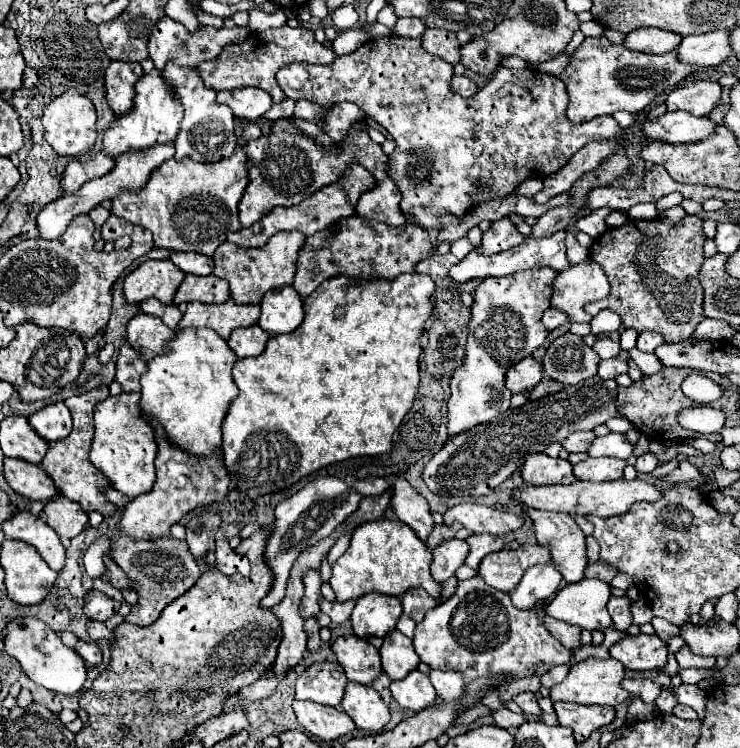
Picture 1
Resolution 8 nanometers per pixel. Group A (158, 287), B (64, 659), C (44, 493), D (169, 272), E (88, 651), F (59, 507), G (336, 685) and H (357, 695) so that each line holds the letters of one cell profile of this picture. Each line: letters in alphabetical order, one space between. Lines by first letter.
A D
B
C
E
F
G
H

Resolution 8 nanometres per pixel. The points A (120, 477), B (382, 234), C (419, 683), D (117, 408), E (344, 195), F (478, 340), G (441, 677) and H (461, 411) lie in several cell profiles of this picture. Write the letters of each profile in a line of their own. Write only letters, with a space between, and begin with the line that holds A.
A D
B
C
E
F H
G

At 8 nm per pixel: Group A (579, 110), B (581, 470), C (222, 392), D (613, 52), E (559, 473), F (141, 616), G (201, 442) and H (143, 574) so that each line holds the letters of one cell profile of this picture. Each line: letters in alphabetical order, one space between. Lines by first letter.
A D
B
C G
E
F H

